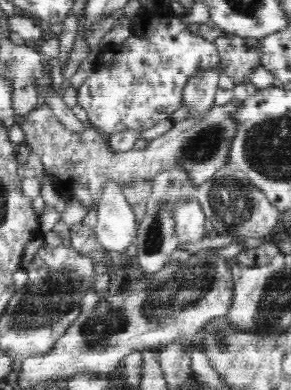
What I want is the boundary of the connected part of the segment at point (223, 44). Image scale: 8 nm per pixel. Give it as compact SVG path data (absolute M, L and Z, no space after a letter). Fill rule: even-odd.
M223 34L214 43L221 58L220 71L232 77L235 84L249 82L249 75L261 65L259 38Z

